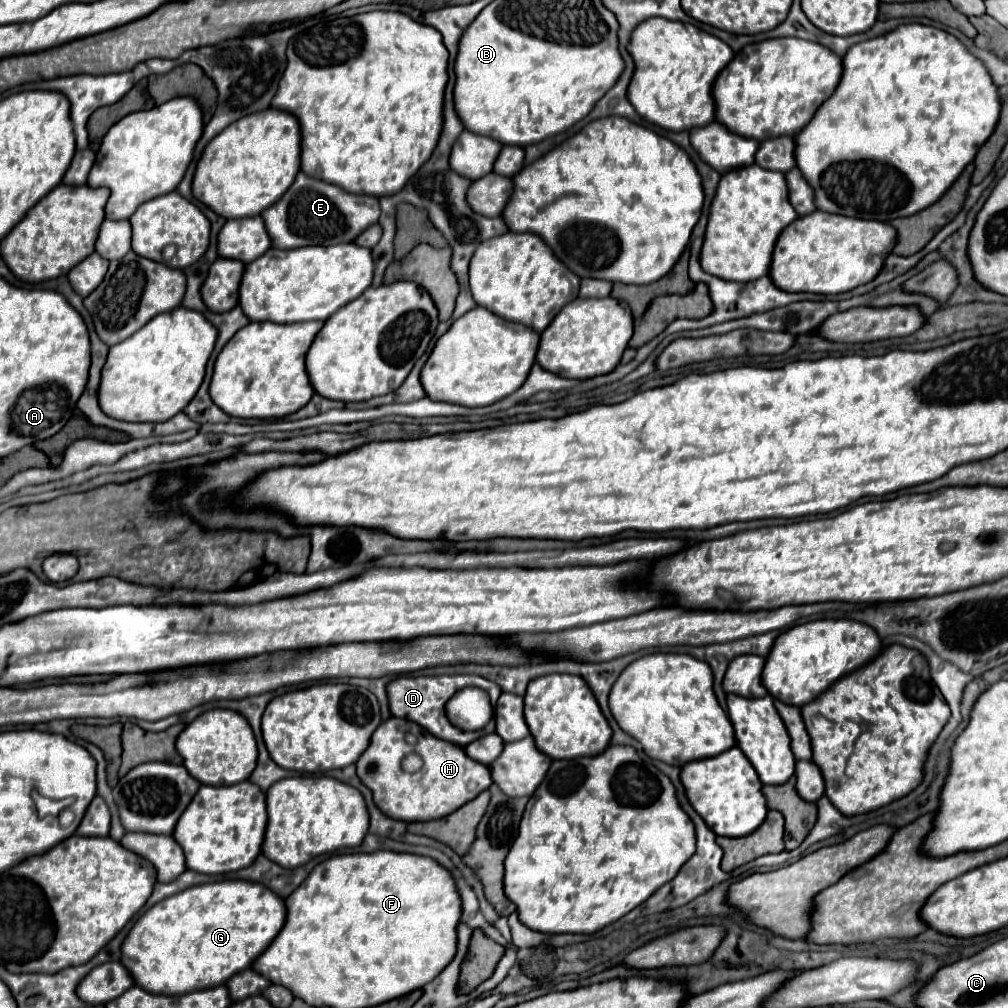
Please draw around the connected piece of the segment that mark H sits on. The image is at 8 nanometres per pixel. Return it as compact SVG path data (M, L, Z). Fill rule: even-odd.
M390 717L378 725L368 749L356 761L356 767L360 781L372 791L380 811L406 823L446 817L492 785L490 769L470 759L462 747L442 741L420 725L398 717ZM406 753L418 753L424 761L422 769L414 775L404 773L400 767Z

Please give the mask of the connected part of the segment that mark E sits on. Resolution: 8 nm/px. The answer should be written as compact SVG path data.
M298 173L292 187L280 197L278 203L262 213L272 247L296 249L306 245L336 245L354 241L366 227L378 223L380 201L370 195L352 195L338 185Z

